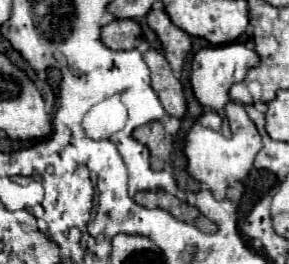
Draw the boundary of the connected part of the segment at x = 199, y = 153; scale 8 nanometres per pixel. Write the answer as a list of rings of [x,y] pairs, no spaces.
[[[206,111],[204,117],[200,117],[186,135],[184,155],[188,159],[188,173],[196,181],[208,185],[208,189],[216,199],[224,199],[230,181],[242,181],[248,175],[256,153],[262,149],[260,135],[254,127],[230,125],[230,131],[232,131],[230,137],[224,137],[222,117],[214,111]]]

